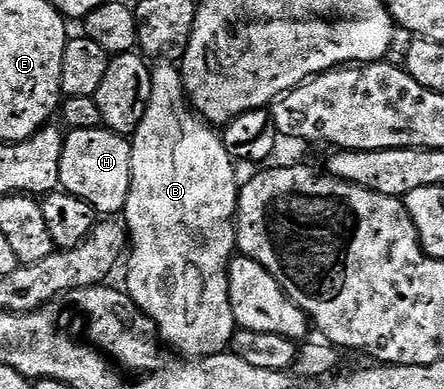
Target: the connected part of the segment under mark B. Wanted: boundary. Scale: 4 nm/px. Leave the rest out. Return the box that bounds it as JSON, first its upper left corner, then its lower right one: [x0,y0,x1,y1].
[123,62,239,358]

